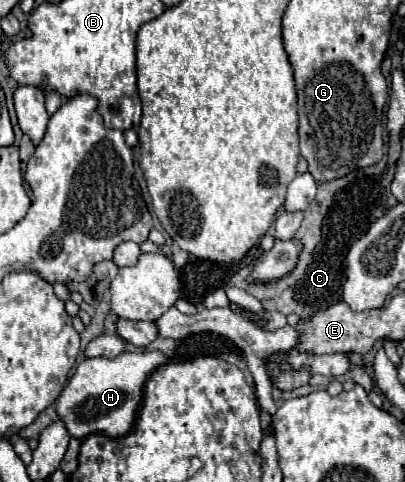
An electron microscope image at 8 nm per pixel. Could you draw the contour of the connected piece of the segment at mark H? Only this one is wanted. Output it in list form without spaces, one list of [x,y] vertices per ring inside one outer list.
[[[160,351],[120,353],[114,359],[96,357],[82,361],[58,399],[58,415],[66,423],[70,435],[84,439],[92,433],[104,433],[108,437],[122,437],[128,433],[142,401],[144,383],[162,363],[166,363],[166,355]]]

